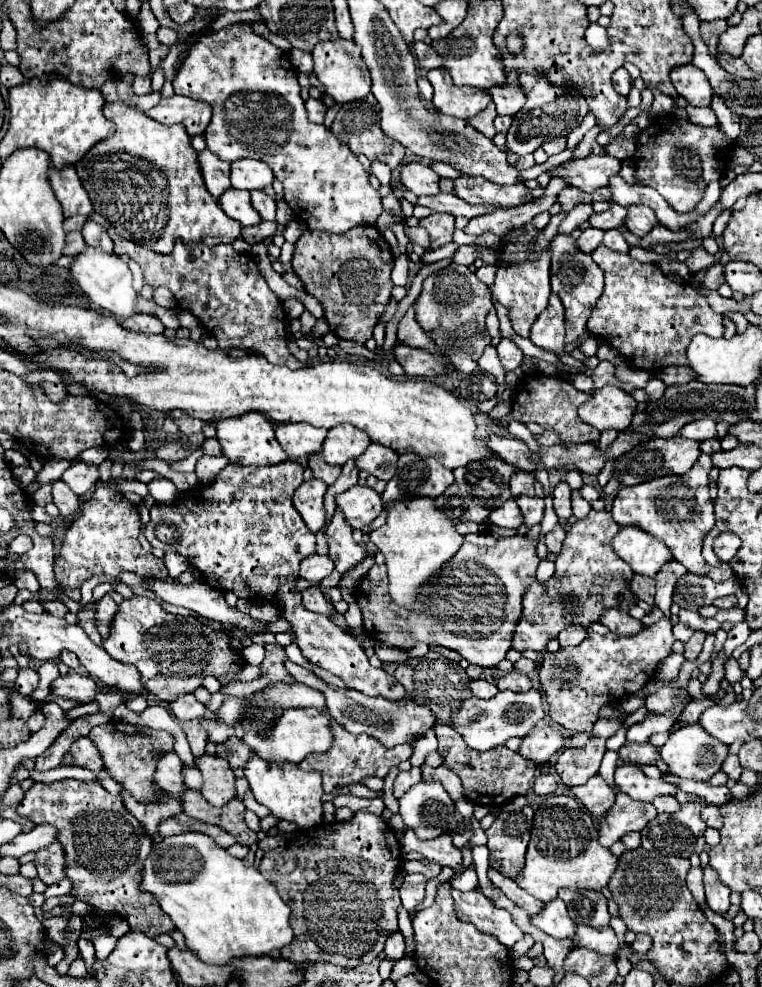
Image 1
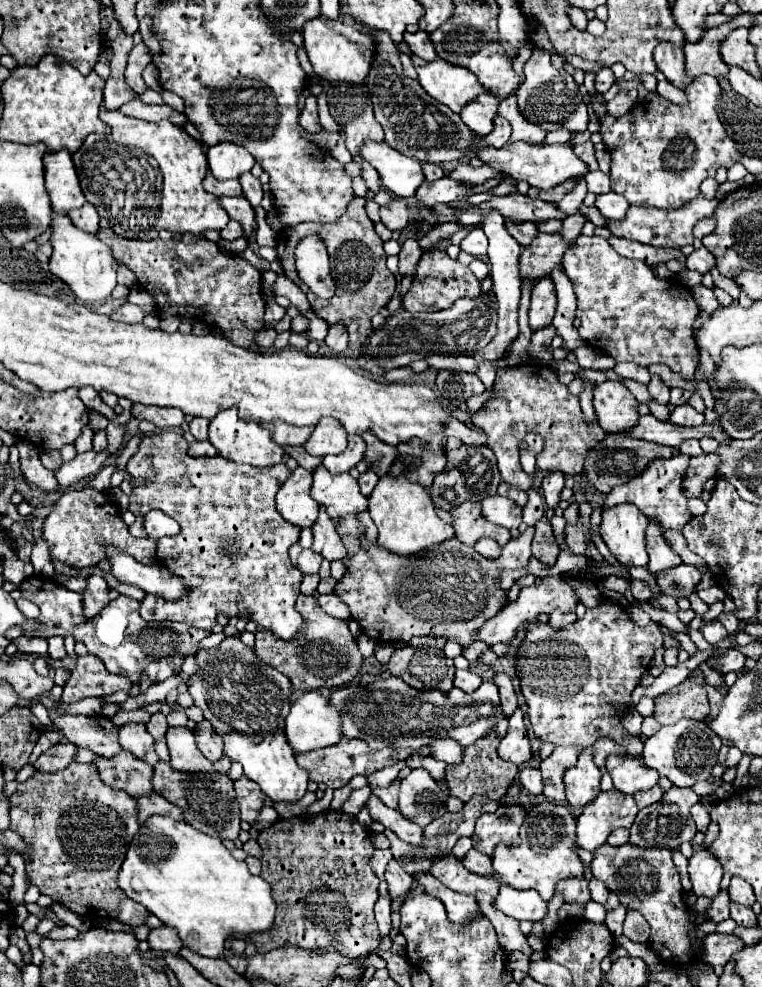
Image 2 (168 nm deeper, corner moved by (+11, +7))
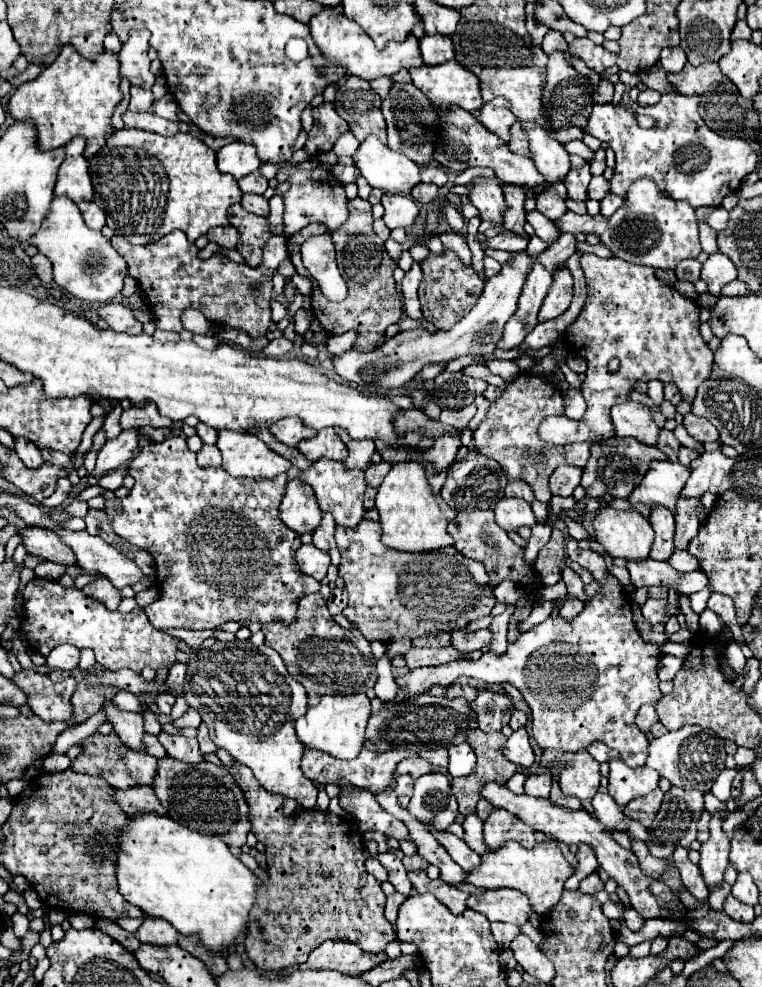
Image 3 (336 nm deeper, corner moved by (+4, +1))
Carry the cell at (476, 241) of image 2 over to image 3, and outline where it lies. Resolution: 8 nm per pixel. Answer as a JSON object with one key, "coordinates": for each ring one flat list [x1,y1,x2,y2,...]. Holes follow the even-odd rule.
{"coordinates":[[501,233,501,235,495,235,491,239,485,239,485,247,487,249,503,249,503,251,509,251,509,253,521,253,525,251,529,239,525,237,519,237,515,233]]}

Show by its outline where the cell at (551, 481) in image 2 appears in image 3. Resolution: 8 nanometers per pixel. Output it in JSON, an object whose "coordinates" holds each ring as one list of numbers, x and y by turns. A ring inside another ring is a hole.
{"coordinates":[[561,465,559,469,553,471,549,487,551,487,553,495,569,497,569,495,573,495,573,489,579,485,579,481,581,481,581,469,579,467]]}

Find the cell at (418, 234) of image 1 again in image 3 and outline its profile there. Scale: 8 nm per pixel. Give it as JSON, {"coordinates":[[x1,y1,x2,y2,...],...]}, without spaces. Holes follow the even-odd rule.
{"coordinates":[[383,193,381,205,385,207,383,221,389,229,397,229,397,227,409,229,415,223,415,219,419,217,419,207,409,195]]}

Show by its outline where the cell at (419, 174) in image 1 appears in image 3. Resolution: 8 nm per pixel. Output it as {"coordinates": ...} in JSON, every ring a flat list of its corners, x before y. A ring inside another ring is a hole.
{"coordinates":[[373,135,359,145,353,161,367,183,385,193,407,195,417,183,421,183,419,167]]}

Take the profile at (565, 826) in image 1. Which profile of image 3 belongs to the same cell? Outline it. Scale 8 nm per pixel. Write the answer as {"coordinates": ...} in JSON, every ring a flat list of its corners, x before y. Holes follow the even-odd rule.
{"coordinates":[[549,835,545,837,543,843,537,843,533,849,525,849,515,841,507,841,495,853,487,851,481,857,481,867,469,873,467,883,473,883,475,887,483,887,483,889,509,887,509,889,523,891,525,895,529,895,535,907,535,913,543,917,559,903,559,897,563,893,563,883,567,881,567,877,571,877,571,873,573,873,573,867,565,859,555,837]]}

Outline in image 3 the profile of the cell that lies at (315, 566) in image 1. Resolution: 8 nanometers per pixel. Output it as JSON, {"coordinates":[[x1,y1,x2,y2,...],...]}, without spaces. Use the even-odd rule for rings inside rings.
{"coordinates":[[301,545,297,549,295,561,299,565,299,569,305,575,315,577,317,581,321,581,327,575,327,567,329,567,329,557,327,553,323,553,321,549,315,549,315,545]]}

